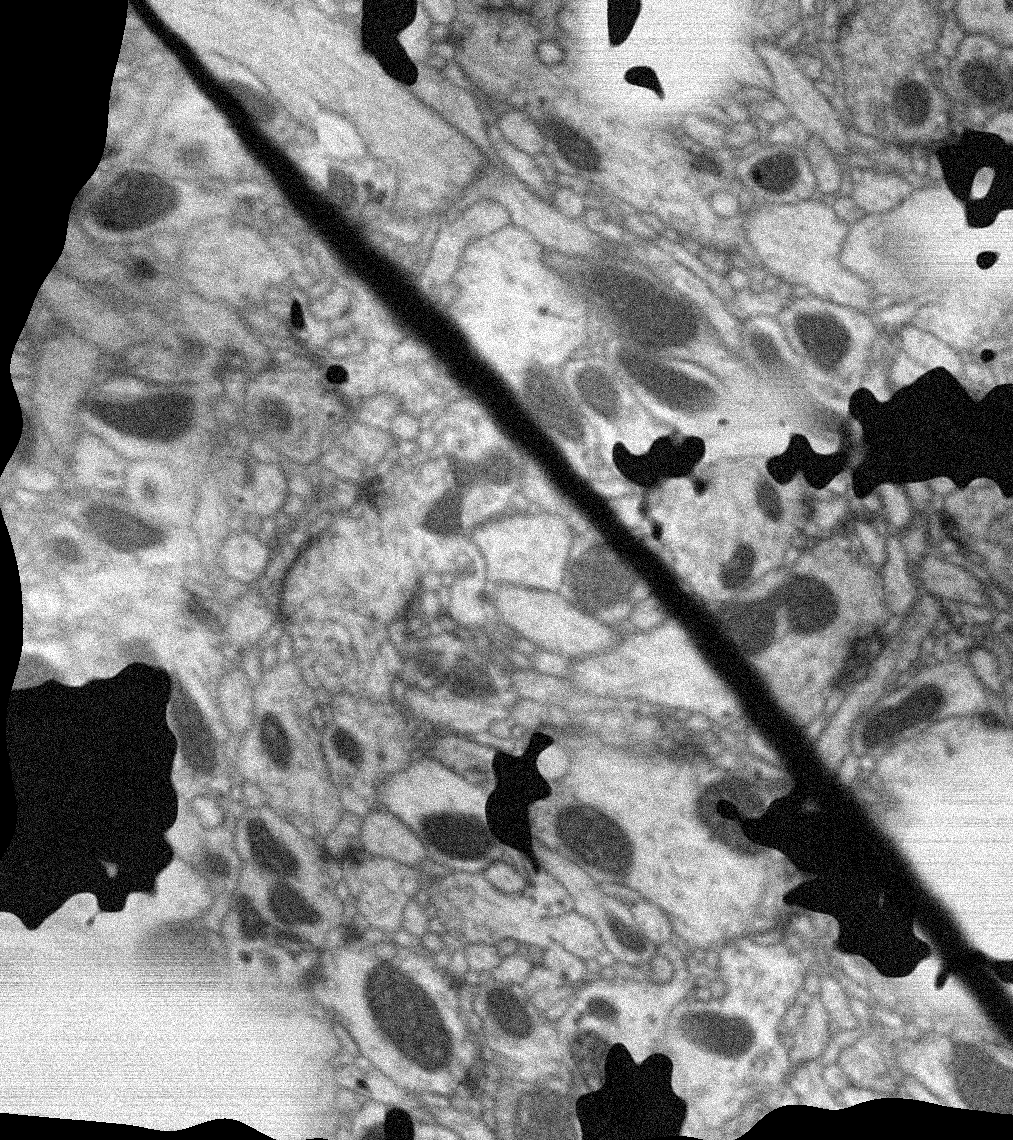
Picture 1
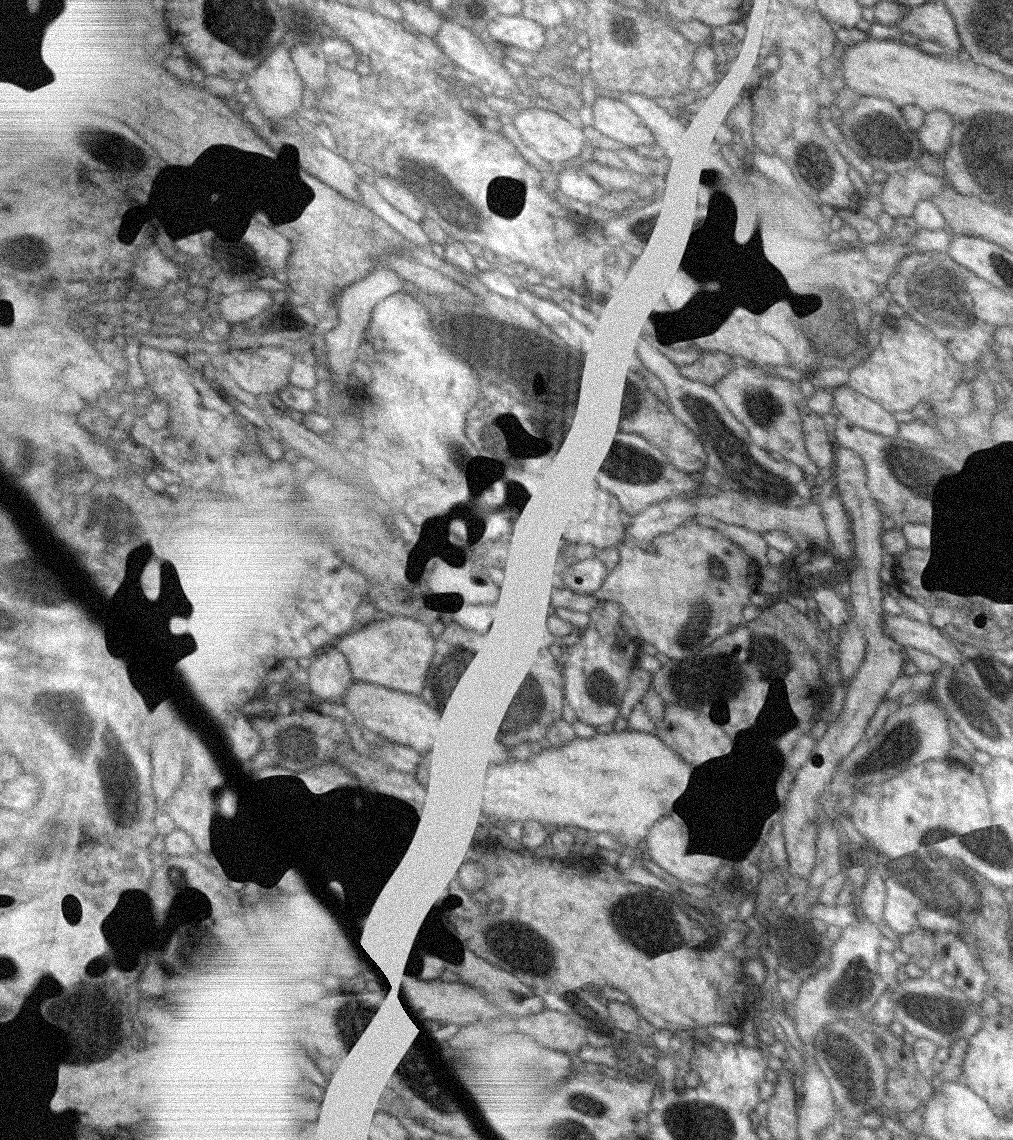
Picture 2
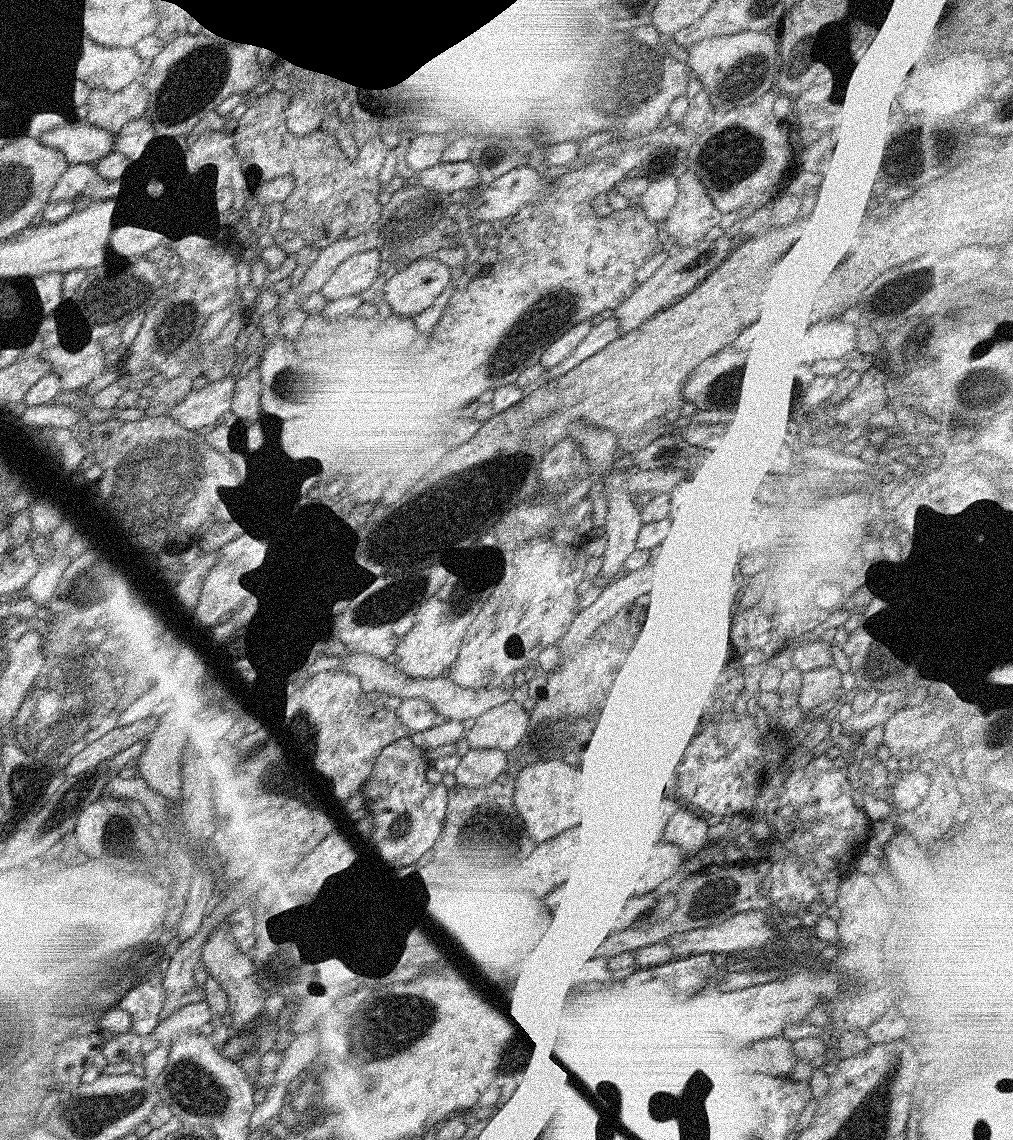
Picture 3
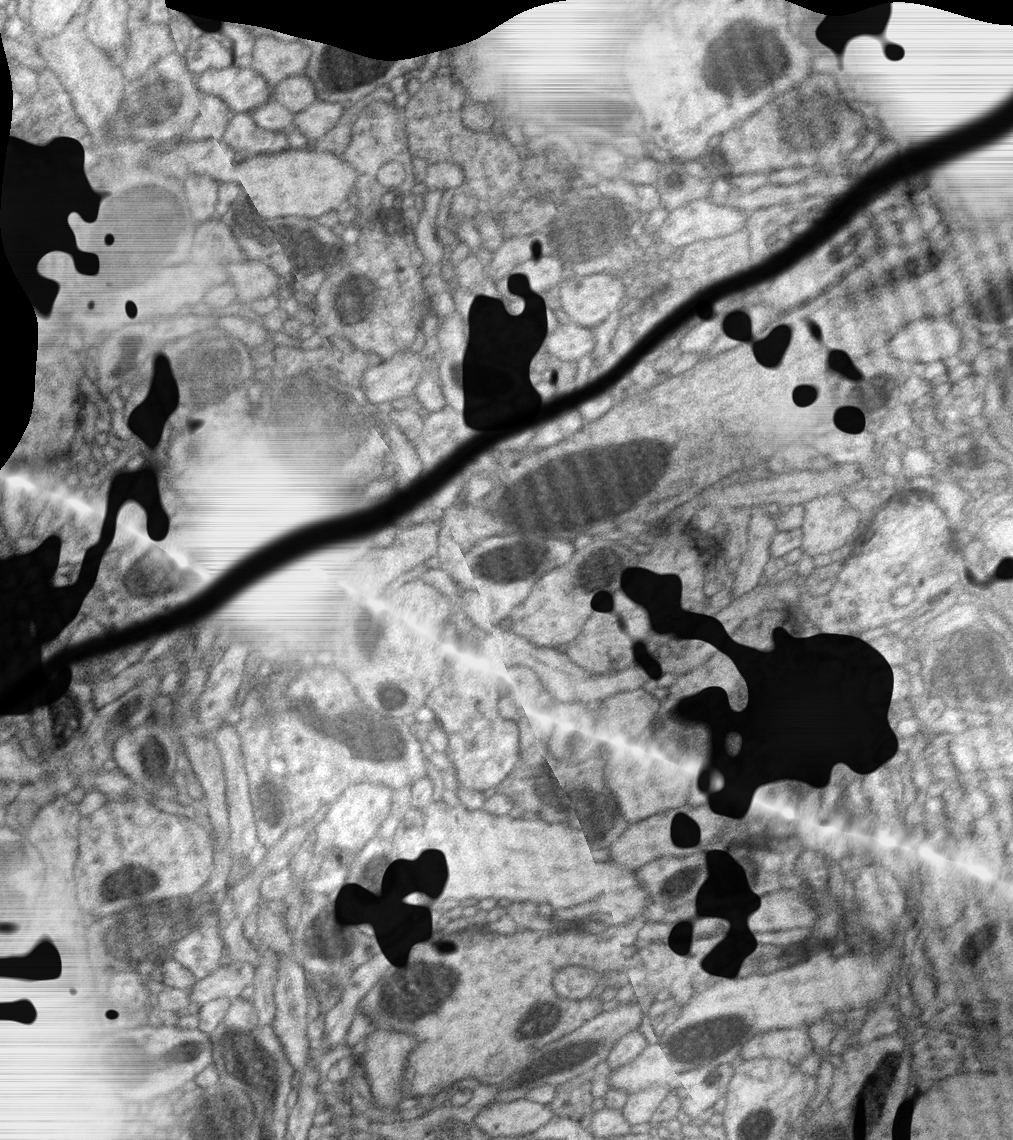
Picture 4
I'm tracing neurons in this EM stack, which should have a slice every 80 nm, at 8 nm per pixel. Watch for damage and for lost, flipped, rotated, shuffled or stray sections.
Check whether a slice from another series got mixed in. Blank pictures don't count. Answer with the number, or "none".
none

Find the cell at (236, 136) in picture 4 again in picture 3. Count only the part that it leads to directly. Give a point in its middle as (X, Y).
(75, 183)

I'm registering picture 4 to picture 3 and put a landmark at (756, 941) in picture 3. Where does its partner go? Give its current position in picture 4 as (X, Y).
(777, 926)

